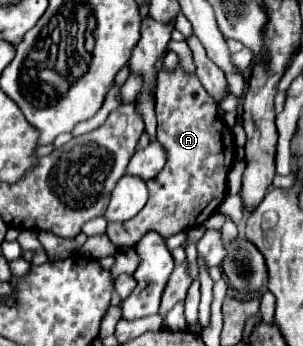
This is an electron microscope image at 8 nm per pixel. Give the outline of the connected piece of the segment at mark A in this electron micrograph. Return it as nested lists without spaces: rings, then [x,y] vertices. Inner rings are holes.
[[[181,64],[171,72],[159,70],[155,102],[157,102],[157,122],[159,122],[157,142],[165,148],[167,162],[165,168],[153,180],[147,182],[149,200],[145,208],[137,214],[137,218],[123,224],[107,226],[107,236],[117,248],[133,248],[147,232],[157,232],[163,238],[169,238],[181,230],[203,226],[205,220],[211,218],[217,212],[217,208],[223,204],[227,194],[227,174],[235,160],[235,142],[229,126],[225,126],[225,122],[217,116],[217,102],[205,92],[199,78],[195,74],[187,74],[181,68]]]

